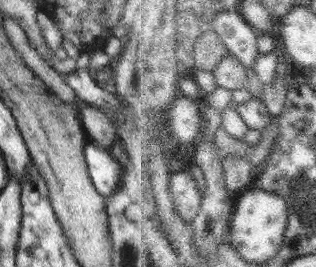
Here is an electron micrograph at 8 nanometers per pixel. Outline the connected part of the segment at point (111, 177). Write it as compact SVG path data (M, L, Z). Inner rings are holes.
M98 143L86 144L83 152L96 191L107 199L120 184L122 165L114 159L108 148Z

